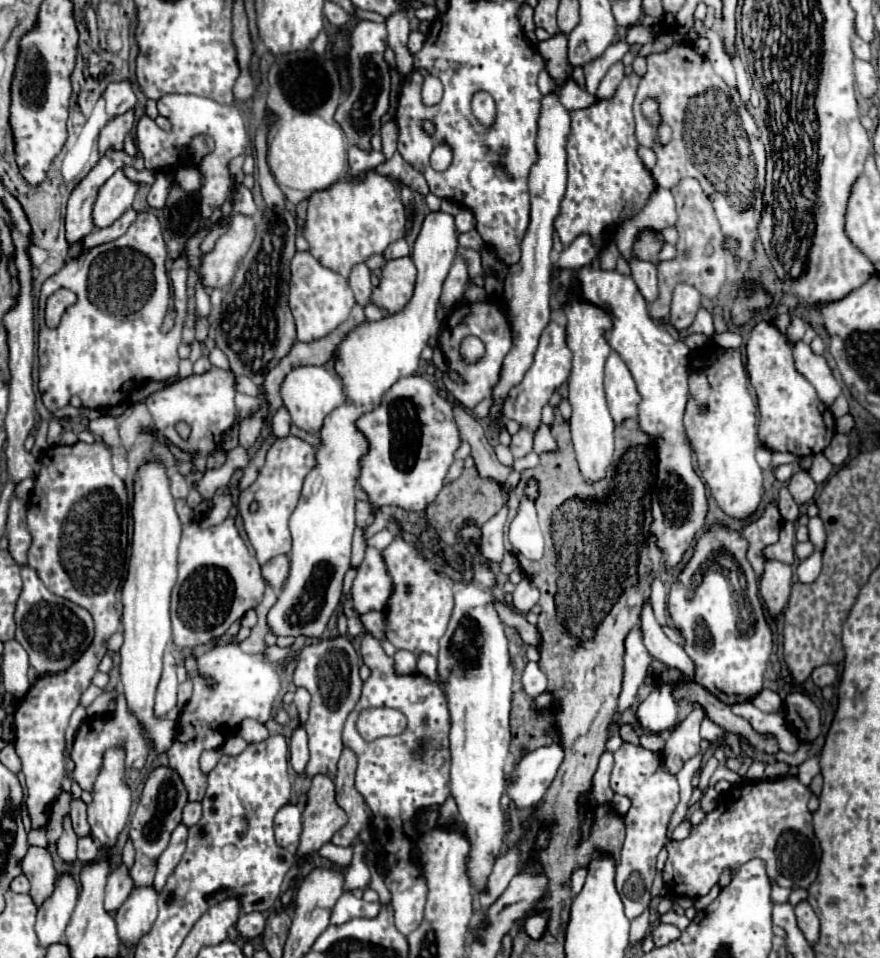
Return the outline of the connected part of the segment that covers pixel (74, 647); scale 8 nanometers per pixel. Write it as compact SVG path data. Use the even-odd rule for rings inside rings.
M22 565L22 579L24 587L16 607L16 641L26 649L30 665L40 675L46 671L64 671L88 649L90 641L94 639L92 615L72 601L50 593L40 581L36 569L30 569L30 565Z

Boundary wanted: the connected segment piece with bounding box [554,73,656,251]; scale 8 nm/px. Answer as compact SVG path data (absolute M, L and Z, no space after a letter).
M630 73L618 85L614 97L598 99L596 103L592 103L586 109L570 111L572 123L570 123L570 135L566 139L568 187L566 187L566 195L562 201L560 217L554 223L564 247L568 247L578 235L586 233L586 235L590 235L594 247L600 251L610 241L608 235L612 235L616 231L616 227L620 227L624 221L634 219L644 209L644 205L648 203L648 197L656 189L656 181L654 181L652 173L646 169L646 165L638 157L638 141L636 141L636 133L634 133L634 115L632 115L632 101L634 101L634 93L638 89L638 81L640 81L640 77L636 73Z

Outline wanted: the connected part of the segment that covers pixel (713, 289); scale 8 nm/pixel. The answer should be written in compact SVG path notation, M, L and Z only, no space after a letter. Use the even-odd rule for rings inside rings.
M686 177L682 181L678 181L676 187L672 187L672 195L676 199L676 209L678 209L678 255L672 261L662 261L658 267L658 281L660 281L660 297L648 305L648 311L652 317L664 317L670 311L670 301L672 301L672 289L678 283L690 283L694 285L702 297L706 299L714 299L726 279L726 269L728 269L728 257L730 253L726 253L724 249L724 233L718 225L718 219L714 215L714 209L710 205L708 195L704 193L704 189L698 185L698 181L694 181L692 177Z

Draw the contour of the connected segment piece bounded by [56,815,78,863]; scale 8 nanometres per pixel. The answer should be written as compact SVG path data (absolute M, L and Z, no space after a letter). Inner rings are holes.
M68 815L68 817L64 817L64 833L56 843L58 855L62 857L64 863L72 863L76 859L76 841L78 841L78 837L72 829L72 821L70 821L70 815Z

